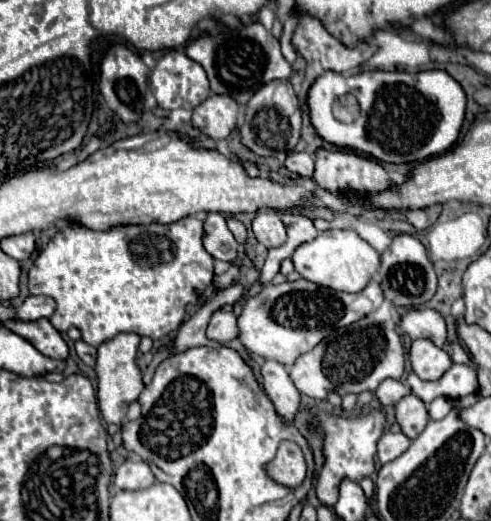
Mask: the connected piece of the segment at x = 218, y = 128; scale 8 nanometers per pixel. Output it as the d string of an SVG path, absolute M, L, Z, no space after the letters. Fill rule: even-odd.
M213 95L193 111L191 125L197 133L221 141L235 129L237 115L239 115L239 105L231 97Z

